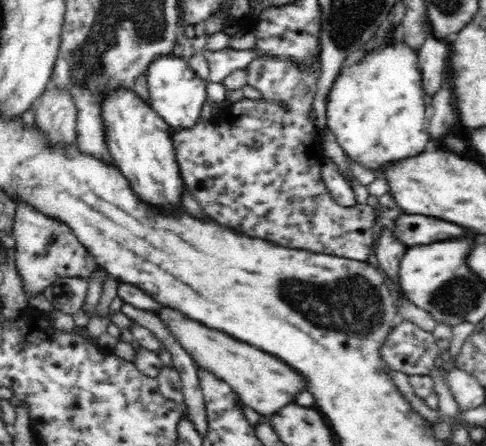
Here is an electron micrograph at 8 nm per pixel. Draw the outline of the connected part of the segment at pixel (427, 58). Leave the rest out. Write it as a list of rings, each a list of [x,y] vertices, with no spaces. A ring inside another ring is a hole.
[[[426,22],[426,38],[424,44],[419,48],[418,60],[422,74],[424,74],[424,94],[427,95],[426,102],[430,102],[430,96],[440,88],[442,80],[442,68],[448,58],[450,46],[430,33],[430,26]]]

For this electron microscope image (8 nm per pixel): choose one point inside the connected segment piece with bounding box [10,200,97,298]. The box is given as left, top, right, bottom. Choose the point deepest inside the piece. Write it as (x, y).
(45, 250)

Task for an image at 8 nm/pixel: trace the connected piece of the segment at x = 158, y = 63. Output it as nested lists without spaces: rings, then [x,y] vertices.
[[[155,55],[145,72],[149,105],[171,127],[192,127],[197,122],[206,102],[207,81],[196,75],[184,57]]]

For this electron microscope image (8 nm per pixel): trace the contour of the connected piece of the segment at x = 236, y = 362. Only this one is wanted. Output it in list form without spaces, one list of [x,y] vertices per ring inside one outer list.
[[[161,305],[153,312],[160,317],[165,328],[173,334],[174,340],[198,366],[227,382],[232,391],[240,394],[240,401],[258,414],[266,417],[273,415],[280,408],[292,403],[296,394],[304,390],[304,382],[300,382],[300,378],[296,378],[296,374],[292,374],[292,370],[284,366],[285,362],[272,358],[270,354],[264,354],[263,350],[192,320],[175,307]]]

